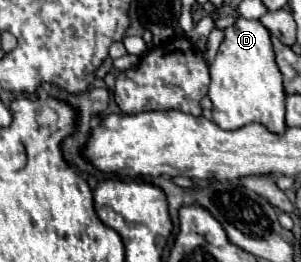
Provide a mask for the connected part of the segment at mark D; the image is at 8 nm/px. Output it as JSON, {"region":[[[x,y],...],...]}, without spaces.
{"region":[[[235,16],[235,22],[223,32],[225,38],[209,68],[211,84],[207,96],[213,102],[213,122],[223,130],[237,130],[245,124],[261,122],[271,132],[285,132],[283,74],[279,74],[279,66],[275,66],[269,30],[259,20]]]}

